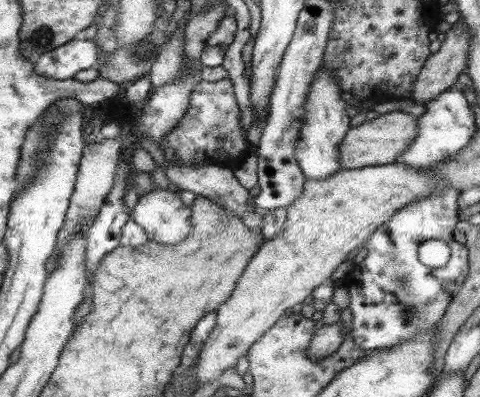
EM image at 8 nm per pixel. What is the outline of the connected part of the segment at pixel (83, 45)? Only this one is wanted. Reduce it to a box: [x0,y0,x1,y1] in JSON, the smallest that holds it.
[35,37,99,80]

